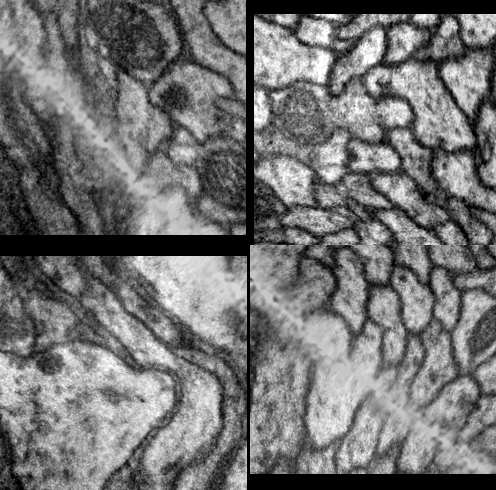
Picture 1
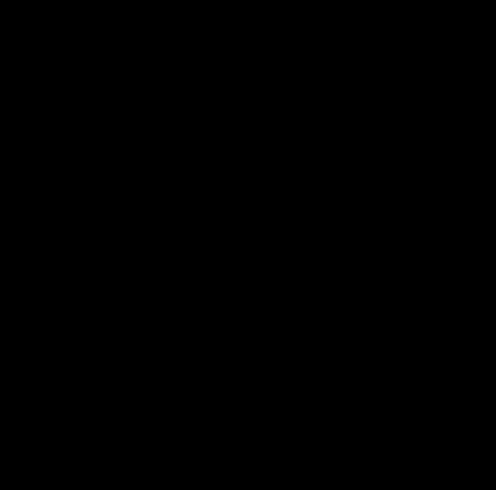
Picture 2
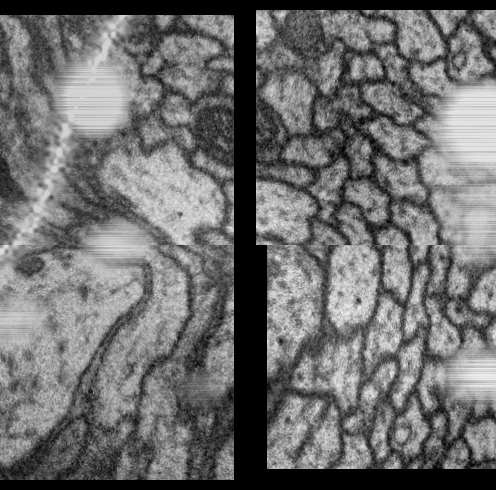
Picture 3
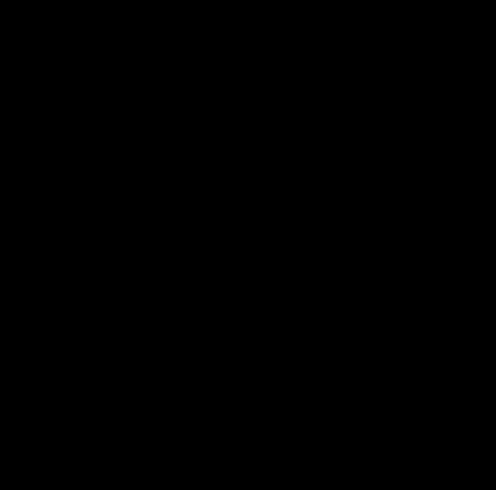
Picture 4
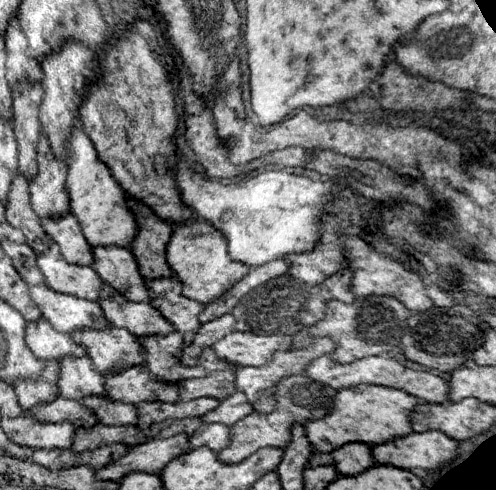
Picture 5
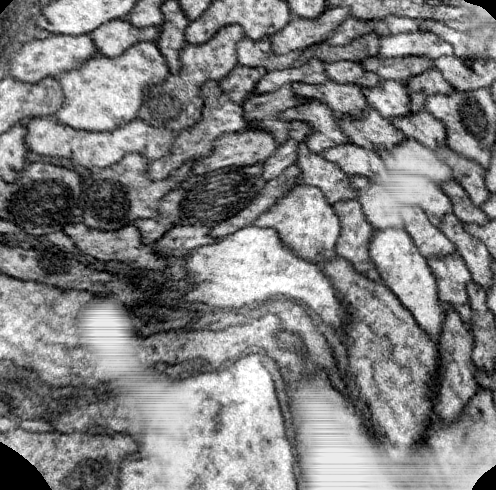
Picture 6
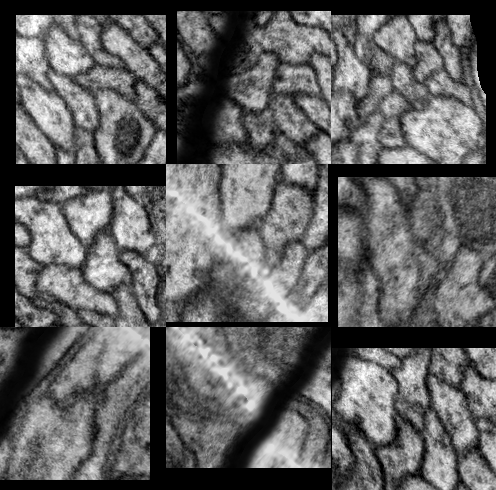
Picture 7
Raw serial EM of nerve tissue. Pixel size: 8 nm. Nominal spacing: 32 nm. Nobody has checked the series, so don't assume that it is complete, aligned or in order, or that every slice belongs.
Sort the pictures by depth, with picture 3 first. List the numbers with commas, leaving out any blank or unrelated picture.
3, 1, 7, 5, 6

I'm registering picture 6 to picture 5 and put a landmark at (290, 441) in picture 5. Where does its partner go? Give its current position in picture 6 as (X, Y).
(177, 51)

